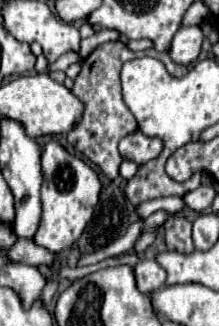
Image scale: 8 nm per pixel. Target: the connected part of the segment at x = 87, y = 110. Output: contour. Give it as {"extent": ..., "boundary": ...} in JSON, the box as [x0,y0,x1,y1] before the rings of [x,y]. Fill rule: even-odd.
{"extent":[68,41,188,179],"boundary":[[[110,41],[110,43],[104,43],[98,49],[94,49],[94,53],[88,59],[84,59],[82,71],[80,71],[80,75],[74,81],[72,93],[84,105],[84,115],[72,127],[72,131],[68,133],[68,141],[78,151],[82,151],[92,163],[96,163],[106,173],[108,179],[116,179],[118,177],[118,169],[120,169],[120,165],[124,161],[124,157],[118,153],[118,143],[124,137],[128,137],[128,135],[132,135],[132,133],[138,131],[136,119],[132,117],[130,109],[124,105],[124,99],[122,99],[122,91],[120,91],[120,69],[122,69],[122,65],[128,59],[146,57],[146,55],[160,59],[166,65],[166,71],[172,77],[184,77],[188,73],[188,67],[174,63],[168,53],[156,53],[154,49],[148,49],[148,51],[128,51],[120,41]]]}

